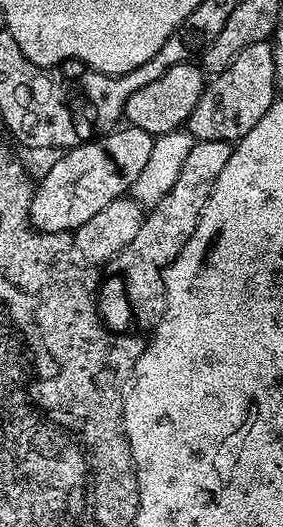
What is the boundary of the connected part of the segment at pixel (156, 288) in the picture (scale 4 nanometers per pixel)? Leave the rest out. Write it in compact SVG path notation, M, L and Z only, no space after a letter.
M197 141L186 155L186 163L178 171L178 179L157 205L147 210L138 235L121 251L115 259L114 268L124 276L124 293L128 296L128 305L132 308L132 317L148 331L155 330L156 324L166 311L166 287L164 286L164 268L186 247L194 227L198 227L200 212L204 209L210 191L226 167L233 146L227 141Z

